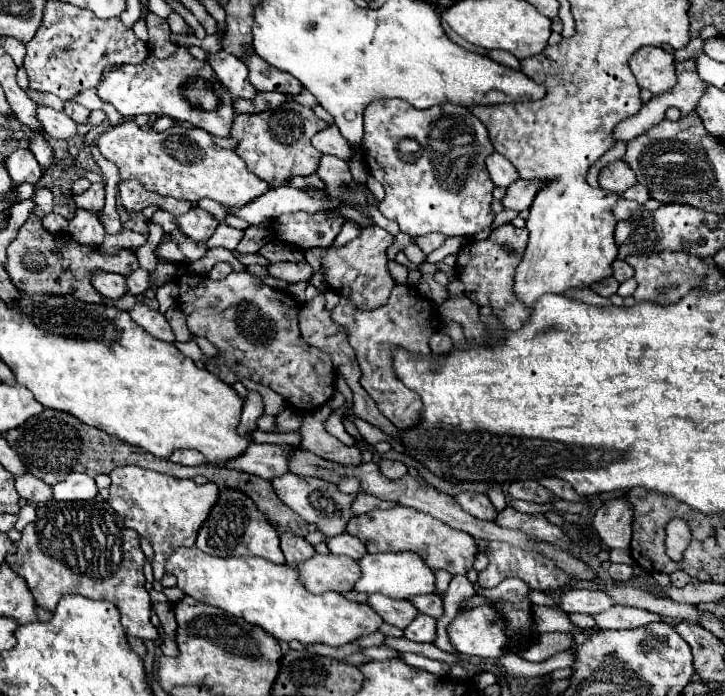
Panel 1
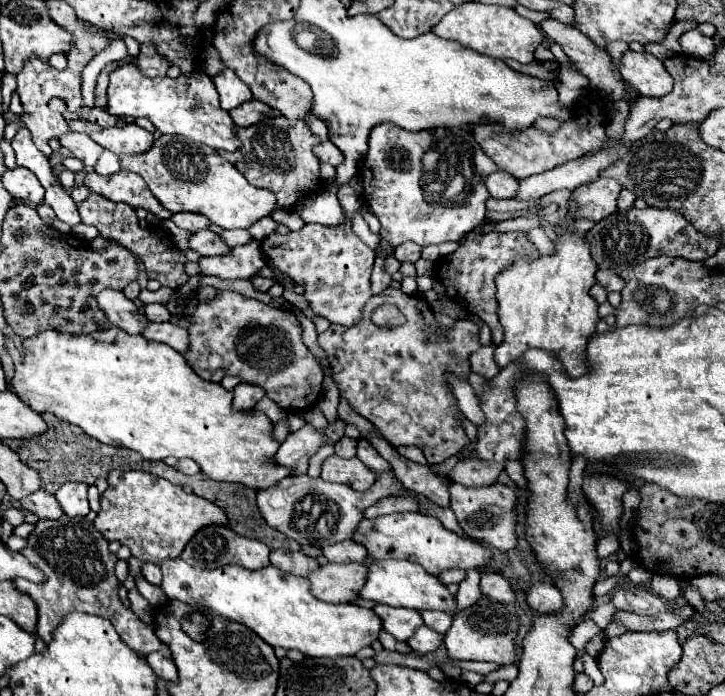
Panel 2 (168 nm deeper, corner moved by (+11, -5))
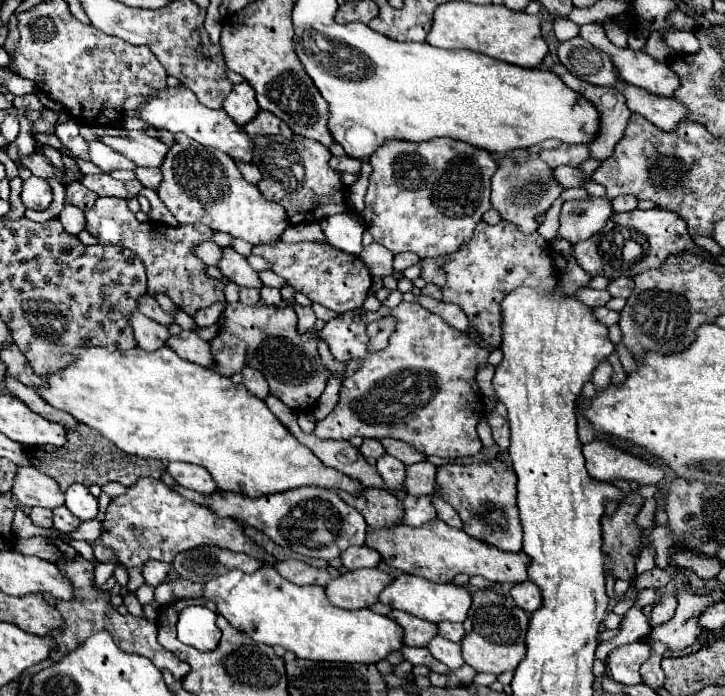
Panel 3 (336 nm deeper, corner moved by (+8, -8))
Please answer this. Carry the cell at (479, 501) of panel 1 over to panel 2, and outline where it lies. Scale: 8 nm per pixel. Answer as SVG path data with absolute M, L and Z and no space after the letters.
M450 484L450 508L458 518L460 528L466 536L484 542L500 552L510 552L516 548L516 494L514 490L502 490L504 486L486 486L486 488L468 488L462 484Z

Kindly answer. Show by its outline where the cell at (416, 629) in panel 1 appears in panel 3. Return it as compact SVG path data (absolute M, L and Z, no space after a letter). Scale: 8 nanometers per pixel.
M435 635L435 637L429 641L427 649L429 649L429 653L431 653L437 661L445 663L445 665L451 667L451 669L459 669L459 667L463 665L463 657L461 657L459 643L451 643L451 641L443 639L441 635Z

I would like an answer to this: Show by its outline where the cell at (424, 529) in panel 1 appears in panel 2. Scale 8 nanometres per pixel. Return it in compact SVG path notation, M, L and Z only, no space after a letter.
M402 512L380 516L374 520L362 520L358 530L352 536L354 542L366 546L368 556L376 560L396 558L396 560L410 560L424 566L432 576L438 576L444 570L462 568L462 570L482 570L490 564L492 552L484 548L480 542L458 536L442 526L440 520L426 516L422 512Z

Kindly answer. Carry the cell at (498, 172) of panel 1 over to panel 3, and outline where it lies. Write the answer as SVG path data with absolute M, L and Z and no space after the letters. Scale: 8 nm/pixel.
M507 157L499 159L499 169L493 175L491 181L491 205L493 209L497 209L501 213L501 219L513 221L515 225L523 227L525 233L533 233L539 225L535 223L535 215L547 211L553 201L559 197L559 193L563 189L559 189L559 185L555 185L551 181L551 167L543 165L543 161L539 161L539 157L531 157L531 161L525 163L515 163L515 161L507 161Z

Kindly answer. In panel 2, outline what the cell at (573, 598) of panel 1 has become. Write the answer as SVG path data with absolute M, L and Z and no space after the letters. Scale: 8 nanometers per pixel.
M534 582L526 590L526 604L540 614L560 612L564 606L562 594L550 582Z

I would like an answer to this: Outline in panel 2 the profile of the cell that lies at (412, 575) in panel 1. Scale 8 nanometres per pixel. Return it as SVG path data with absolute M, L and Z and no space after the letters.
M380 560L370 566L366 586L360 592L360 598L374 600L388 606L404 606L412 610L442 610L454 614L456 596L432 574L428 574L420 564L408 560Z

